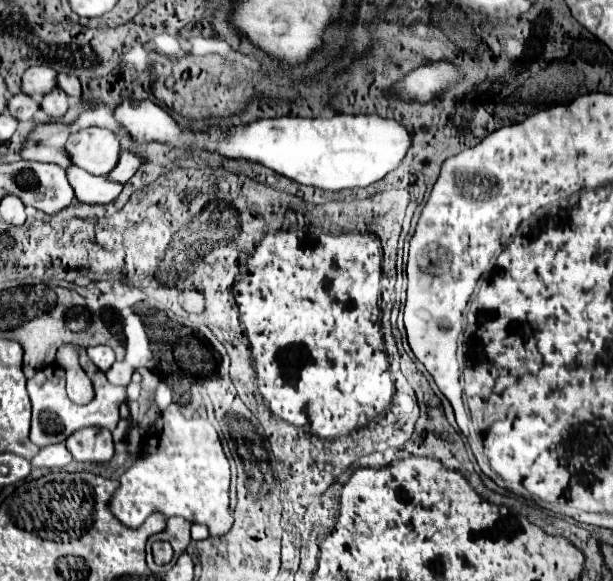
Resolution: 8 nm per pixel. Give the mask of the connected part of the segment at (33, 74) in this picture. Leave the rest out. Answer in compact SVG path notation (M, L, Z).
M32 66L24 74L22 92L28 92L34 98L42 98L52 88L56 88L56 70L46 66Z

